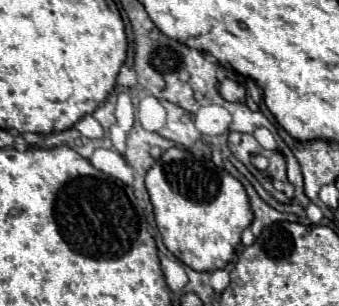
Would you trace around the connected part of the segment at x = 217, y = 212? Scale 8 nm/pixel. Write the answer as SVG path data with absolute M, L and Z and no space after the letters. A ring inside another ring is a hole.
M167 149L161 155L161 161L149 169L145 175L145 185L153 203L153 213L157 227L161 231L165 247L187 267L197 271L213 273L217 269L225 269L227 263L233 259L237 245L241 243L241 227L249 227L253 219L253 211L249 207L249 199L245 193L245 187L229 175L225 169L217 169L215 165L197 159L185 149Z

